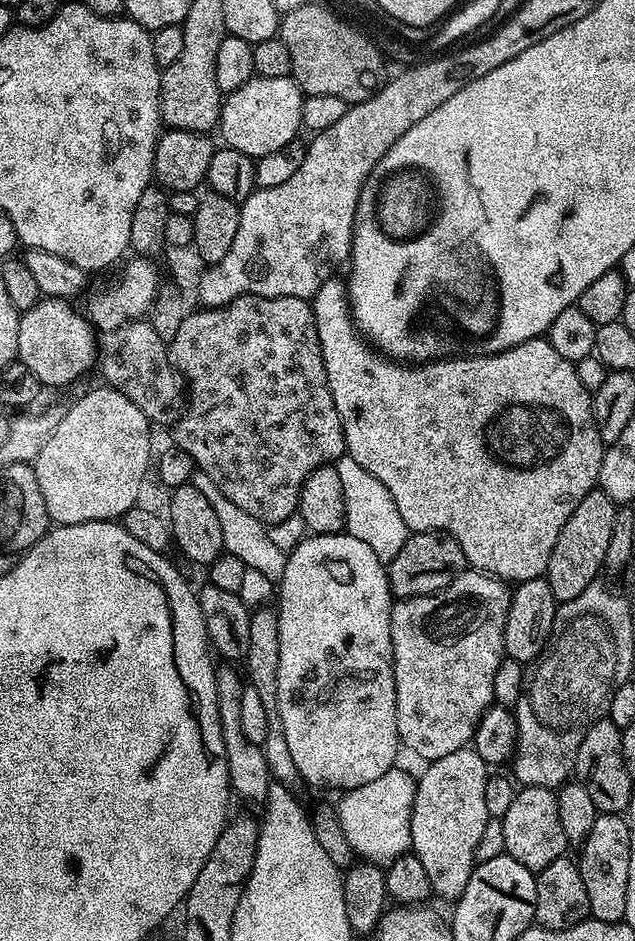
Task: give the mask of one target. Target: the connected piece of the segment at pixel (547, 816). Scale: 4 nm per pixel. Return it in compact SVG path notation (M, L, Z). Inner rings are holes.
M521 787L502 821L504 852L522 862L522 866L529 868L533 874L539 874L543 868L550 866L550 862L569 851L570 845L562 830L562 822L558 822L558 802L553 789Z

